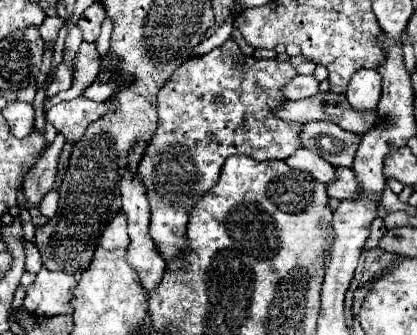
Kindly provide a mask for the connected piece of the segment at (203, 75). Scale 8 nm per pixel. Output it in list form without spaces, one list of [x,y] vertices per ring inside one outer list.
[[[230,38],[222,46],[216,46],[204,56],[192,58],[178,66],[174,76],[158,92],[158,130],[148,142],[144,156],[140,160],[138,174],[146,184],[152,222],[150,234],[156,242],[158,252],[166,262],[176,260],[178,252],[186,246],[186,224],[190,218],[190,208],[218,182],[222,164],[232,154],[244,154],[254,160],[286,160],[298,148],[302,148],[300,132],[304,124],[292,124],[276,118],[276,110],[286,102],[282,88],[296,76],[290,62],[278,60],[256,60],[254,56],[244,56],[238,44]]]

